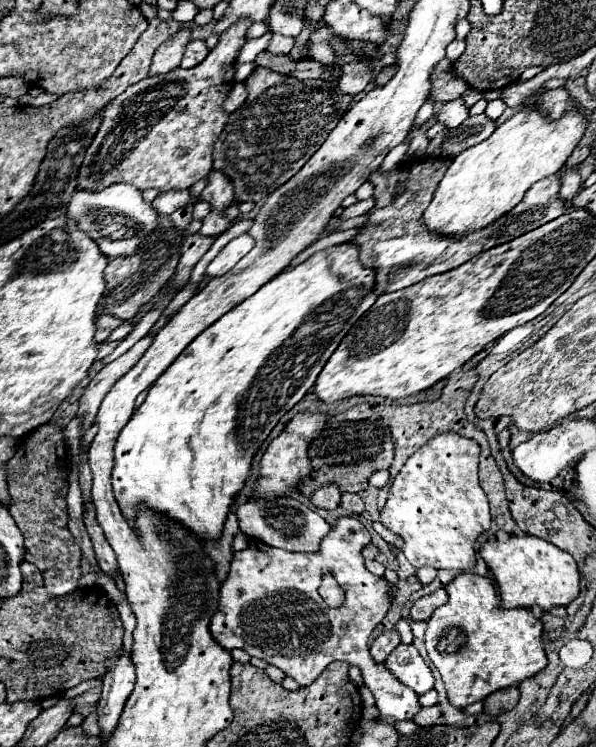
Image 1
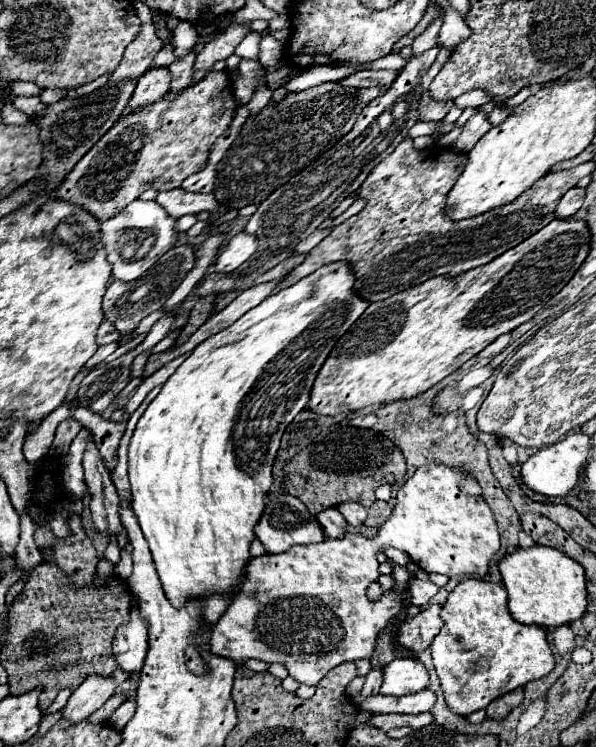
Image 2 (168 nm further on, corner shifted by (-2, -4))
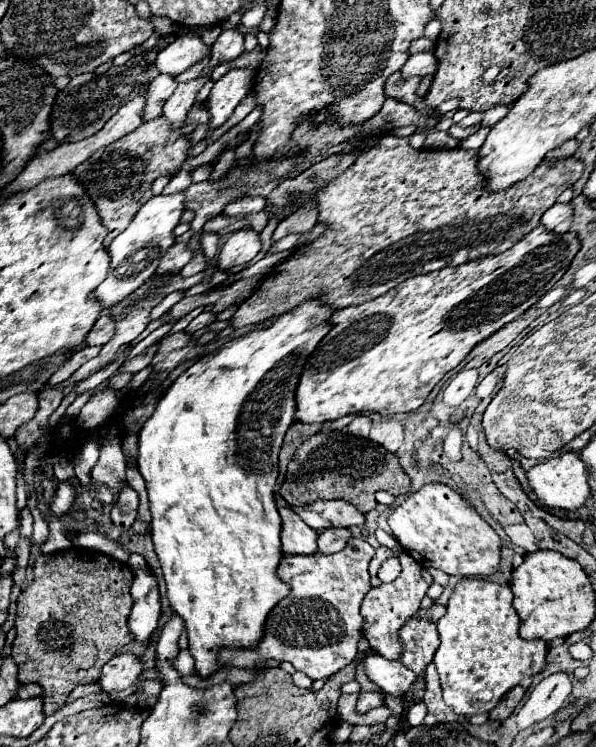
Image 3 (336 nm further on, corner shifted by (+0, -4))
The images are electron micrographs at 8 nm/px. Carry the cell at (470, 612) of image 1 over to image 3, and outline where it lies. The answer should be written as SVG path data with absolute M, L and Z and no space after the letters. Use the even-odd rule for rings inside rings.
M478 577L458 581L446 605L446 615L438 621L440 647L434 665L440 675L444 701L456 715L488 713L524 677L532 677L546 667L546 641L528 641L518 635L518 615L512 607L512 591Z

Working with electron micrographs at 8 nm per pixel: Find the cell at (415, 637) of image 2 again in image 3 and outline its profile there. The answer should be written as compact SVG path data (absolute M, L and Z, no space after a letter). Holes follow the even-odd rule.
M432 605L430 609L420 609L416 615L412 615L404 627L398 631L402 653L400 661L416 671L418 679L412 685L412 691L408 691L408 701L422 701L424 695L424 669L432 661L432 655L436 647L440 645L436 623L444 615L446 607Z

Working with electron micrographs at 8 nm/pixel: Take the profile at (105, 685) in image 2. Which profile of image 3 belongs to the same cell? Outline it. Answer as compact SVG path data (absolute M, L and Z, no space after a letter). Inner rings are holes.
M116 655L110 659L100 673L100 679L96 681L102 693L116 693L132 687L140 675L142 667L138 657L134 655Z

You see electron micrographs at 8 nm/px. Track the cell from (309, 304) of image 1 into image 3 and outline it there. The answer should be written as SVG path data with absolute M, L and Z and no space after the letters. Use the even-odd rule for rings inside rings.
M320 295L304 299L298 307L292 307L292 311L284 311L284 315L274 315L270 317L270 325L260 323L256 329L226 341L220 349L212 351L212 355L204 355L198 363L194 363L190 369L186 369L180 377L174 379L174 383L168 387L168 391L160 397L154 413L146 419L146 423L140 429L138 437L138 471L146 481L146 491L148 491L148 505L150 505L150 535L154 543L154 551L158 555L164 581L166 581L166 595L170 599L170 607L174 613L178 613L184 619L186 631L188 631L188 641L190 647L188 651L192 653L196 661L196 673L200 677L208 677L218 669L216 663L216 651L222 647L254 647L260 639L260 631L264 625L264 619L268 611L284 597L288 595L288 585L282 583L276 577L276 567L280 563L282 551L280 551L280 515L274 505L274 485L278 479L278 451L282 445L282 439L288 431L288 427L294 423L294 413L296 413L296 389L298 389L298 379L300 371L304 369L306 359L314 353L314 349L320 345L320 341L330 333L332 329L332 315L338 309L332 309Z

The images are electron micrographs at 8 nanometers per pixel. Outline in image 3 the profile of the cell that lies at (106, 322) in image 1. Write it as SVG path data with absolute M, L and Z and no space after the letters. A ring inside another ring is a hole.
M100 315L88 333L88 345L106 345L114 337L114 323L108 315Z

